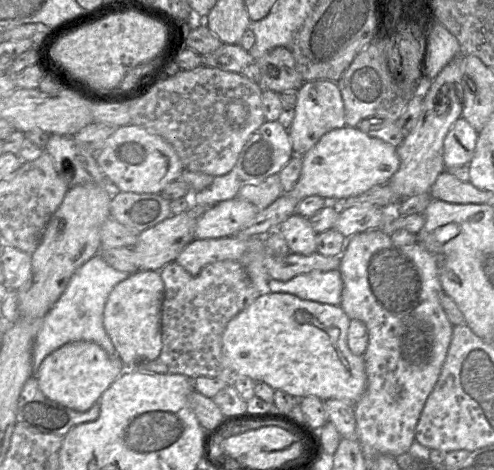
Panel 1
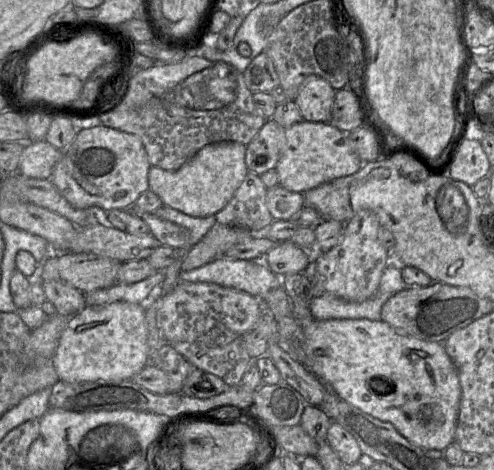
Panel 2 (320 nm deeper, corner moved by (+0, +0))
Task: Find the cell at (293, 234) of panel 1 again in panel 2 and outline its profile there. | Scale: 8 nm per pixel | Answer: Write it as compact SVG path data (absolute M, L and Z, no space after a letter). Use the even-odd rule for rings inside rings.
M291 241L279 243L265 255L263 261L277 275L303 272L309 264L304 251Z

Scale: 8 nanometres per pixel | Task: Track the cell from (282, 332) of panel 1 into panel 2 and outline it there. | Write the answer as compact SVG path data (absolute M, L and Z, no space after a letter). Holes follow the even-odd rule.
M332 319L314 320L303 326L311 373L322 378L349 404L392 424L411 444L423 450L444 451L454 443L459 413L461 386L458 371L443 343L422 340L398 333L382 320Z

